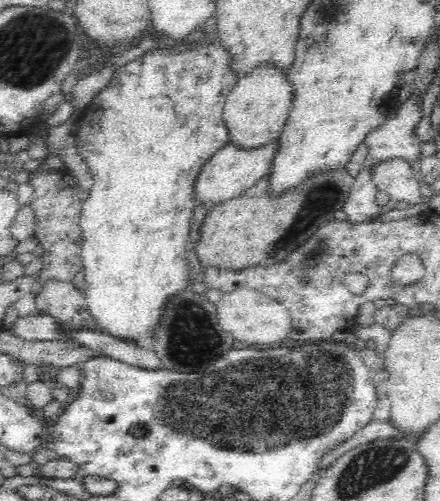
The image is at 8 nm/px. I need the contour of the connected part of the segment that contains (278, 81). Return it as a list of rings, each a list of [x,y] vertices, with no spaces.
[[[272,60],[258,63],[250,73],[239,77],[223,109],[224,123],[232,143],[252,149],[281,137],[294,99],[294,88],[290,80],[289,73],[277,67],[277,63]]]

